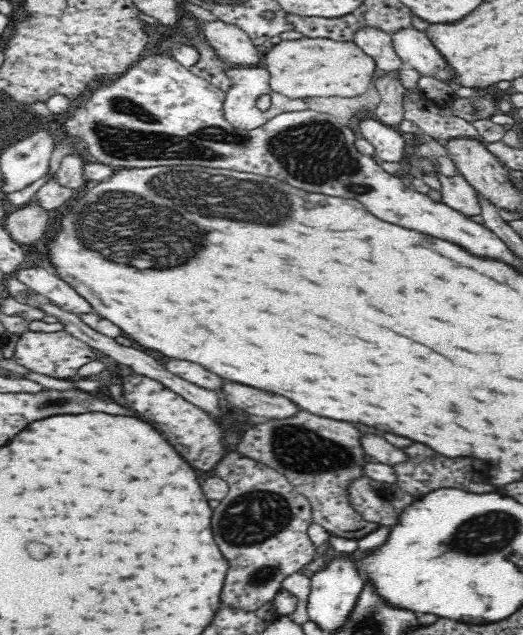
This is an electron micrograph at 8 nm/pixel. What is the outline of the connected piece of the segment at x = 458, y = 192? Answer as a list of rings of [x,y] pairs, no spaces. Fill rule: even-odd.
[[[459,171],[452,177],[438,172],[437,177],[442,185],[440,189],[442,203],[468,217],[481,214],[475,187],[470,185]]]

